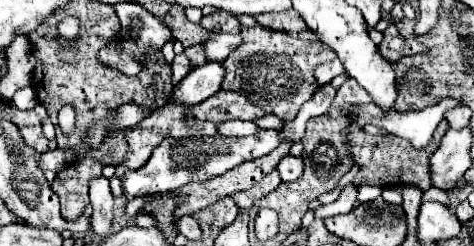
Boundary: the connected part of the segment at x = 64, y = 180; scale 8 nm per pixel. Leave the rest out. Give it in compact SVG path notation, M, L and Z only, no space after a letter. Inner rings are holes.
M84 158L82 162L70 164L62 172L56 174L52 190L60 198L62 216L66 220L76 220L82 216L84 206L90 204L88 200L88 186L94 176L102 174L102 164L94 158Z

